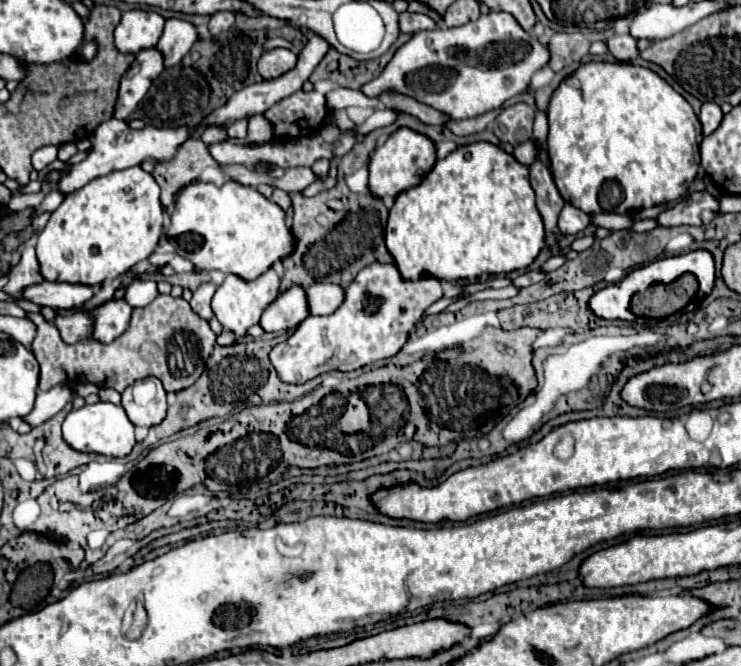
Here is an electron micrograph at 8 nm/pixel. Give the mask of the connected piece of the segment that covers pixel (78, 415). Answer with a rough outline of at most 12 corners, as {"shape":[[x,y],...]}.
{"shape":[[113,403],[73,409],[63,439],[81,453],[127,457],[135,427]]}

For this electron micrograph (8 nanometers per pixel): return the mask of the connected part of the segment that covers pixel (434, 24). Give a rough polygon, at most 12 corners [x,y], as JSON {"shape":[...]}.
{"shape":[[421,13],[399,15],[403,33],[437,29],[439,21]]}

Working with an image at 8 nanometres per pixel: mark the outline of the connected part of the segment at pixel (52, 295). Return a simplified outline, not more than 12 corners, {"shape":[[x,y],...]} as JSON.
{"shape":[[43,281],[25,299],[73,309],[93,297],[91,285]]}

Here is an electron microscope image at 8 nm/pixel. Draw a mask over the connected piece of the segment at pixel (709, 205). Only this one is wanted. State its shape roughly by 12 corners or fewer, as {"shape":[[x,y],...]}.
{"shape":[[693,191],[657,215],[659,227],[707,225],[719,199]]}

